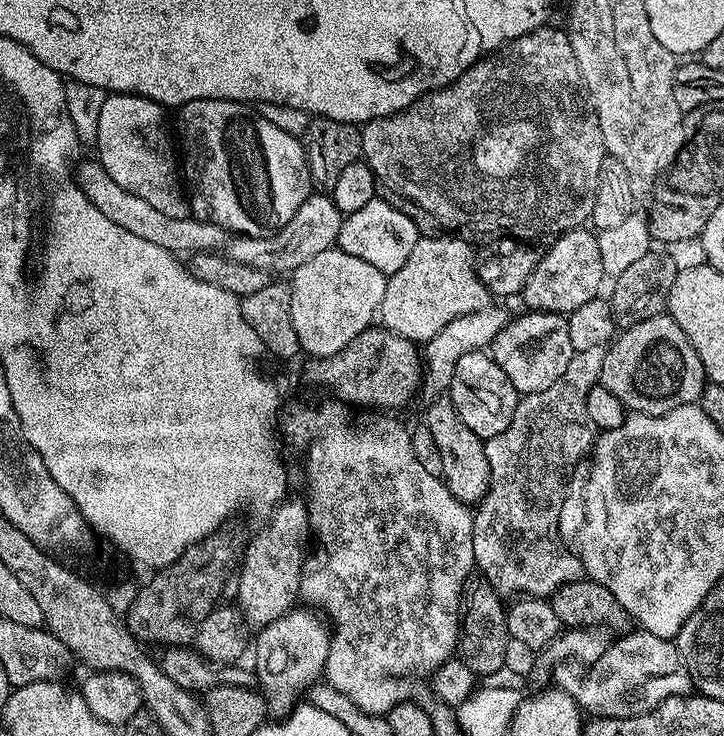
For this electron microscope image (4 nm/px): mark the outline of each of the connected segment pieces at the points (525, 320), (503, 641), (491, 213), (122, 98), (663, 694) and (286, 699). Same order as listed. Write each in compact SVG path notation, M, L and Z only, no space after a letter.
M525 311L525 316L509 319L508 324L492 339L490 355L498 366L502 366L506 378L514 382L517 393L546 390L546 386L554 386L562 374L566 374L566 366L570 366L572 347L570 346L570 330L568 321L559 312Z
M473 574L466 578L460 595L460 633L455 655L476 678L492 676L508 660L510 639L507 630L506 604L486 577Z
M553 26L536 28L527 32L509 44L503 44L494 52L489 52L483 58L471 64L453 84L428 92L409 106L406 110L394 113L393 116L383 116L363 125L362 160L368 164L381 185L389 184L393 193L413 200L428 212L429 217L449 220L459 226L479 226L484 228L505 228L508 234L518 232L552 232L559 234L569 232L572 228L587 225L592 218L594 198L598 190L598 178L602 170L602 162L606 155L602 126L598 126L595 107L590 103L584 86L584 79L578 70L578 58L574 58L574 50L568 41L567 31L560 32Z
M113 92L108 95L106 102L102 102L102 115L98 117L98 134L96 135L95 151L100 151L98 162L106 170L122 190L130 190L130 194L138 194L138 198L146 198L154 210L162 210L162 214L170 214L174 218L189 215L190 200L182 187L181 177L178 175L178 160L172 157L174 140L168 137L170 124L164 121L166 109L164 105L154 102L145 96L135 96L133 92Z
M643 630L617 635L604 649L604 655L593 661L587 670L584 677L570 677L567 687L581 709L597 717L636 716L649 708L657 708L671 696L687 696L694 688L675 643Z
M296 606L277 620L263 625L257 632L260 633L256 636L254 676L258 684L260 680L259 687L262 689L267 711L288 714L301 699L302 689L323 677L326 654L332 641L329 625L311 607Z

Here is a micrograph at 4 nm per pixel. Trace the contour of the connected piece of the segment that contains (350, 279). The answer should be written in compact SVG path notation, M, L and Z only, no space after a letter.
M333 246L322 253L317 254L310 261L298 266L290 276L292 297L290 298L290 318L294 318L294 332L298 334L298 342L301 349L312 358L338 354L351 340L358 338L362 330L373 327L377 319L382 298L386 294L388 276L370 262L364 262L362 258L356 258L354 254L348 254L339 246Z

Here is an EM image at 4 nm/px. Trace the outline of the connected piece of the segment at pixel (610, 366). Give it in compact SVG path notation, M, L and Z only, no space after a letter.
M661 314L628 324L625 329L607 345L599 383L610 390L629 413L657 416L678 406L697 403L704 393L706 377L694 346L690 346L690 338L682 334L682 326L678 326L672 316Z

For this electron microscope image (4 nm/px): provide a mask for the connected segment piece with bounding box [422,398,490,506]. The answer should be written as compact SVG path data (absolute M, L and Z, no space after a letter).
M451 399L436 400L428 408L422 420L423 427L434 434L434 446L438 446L438 454L442 454L442 470L440 476L444 485L463 504L469 506L479 505L486 493L488 493L488 483L490 482L490 462L486 462L486 450L484 441L462 422L458 410L453 406Z

